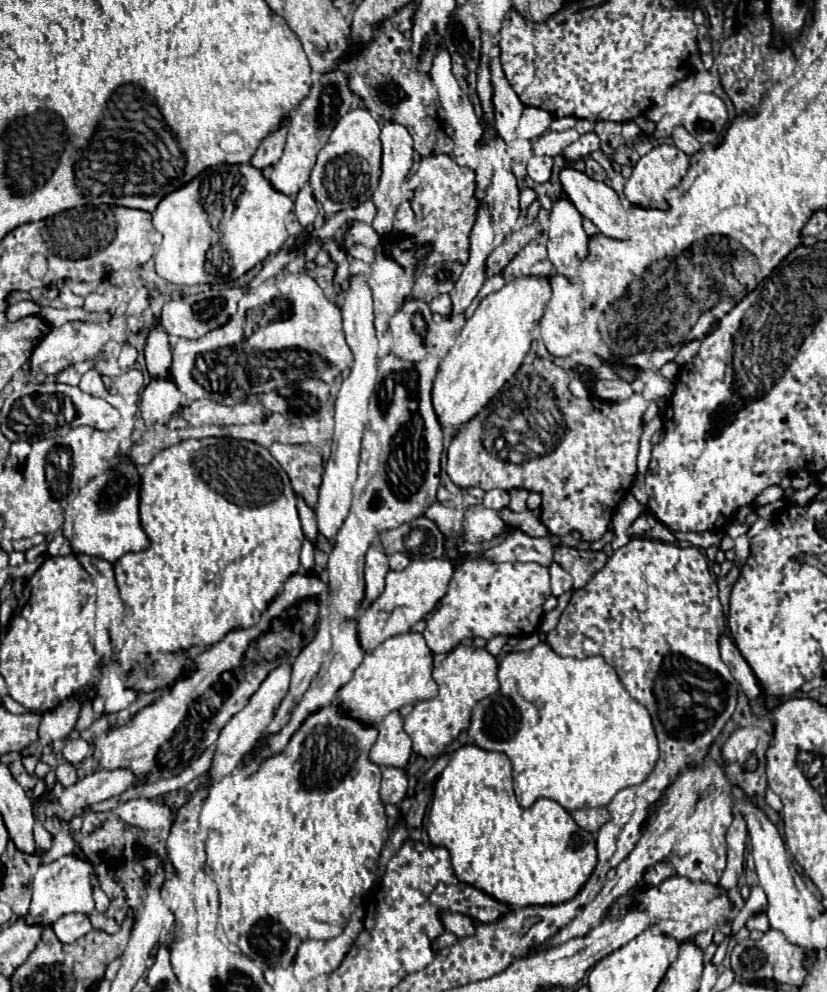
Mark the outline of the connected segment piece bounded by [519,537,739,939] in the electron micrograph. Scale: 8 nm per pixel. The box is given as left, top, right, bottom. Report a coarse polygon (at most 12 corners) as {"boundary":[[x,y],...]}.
{"boundary":[[647,537],[573,591],[545,641],[601,655],[657,719],[659,761],[611,799],[593,901],[663,791],[707,761],[739,691],[704,551]]}

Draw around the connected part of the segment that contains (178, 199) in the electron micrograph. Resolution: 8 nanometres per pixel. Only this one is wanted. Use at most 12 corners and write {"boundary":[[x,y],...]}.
{"boundary":[[247,163],[153,213],[155,273],[229,283],[283,247],[291,197]]}

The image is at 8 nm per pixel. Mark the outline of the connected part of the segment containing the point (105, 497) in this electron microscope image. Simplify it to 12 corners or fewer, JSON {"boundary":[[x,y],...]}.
{"boundary":[[137,467],[81,487],[61,535],[115,563],[143,551]]}

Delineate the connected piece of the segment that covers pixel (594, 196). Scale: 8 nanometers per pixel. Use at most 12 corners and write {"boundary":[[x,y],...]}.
{"boundary":[[585,171],[559,173],[565,195],[599,233],[625,239],[617,193]]}

